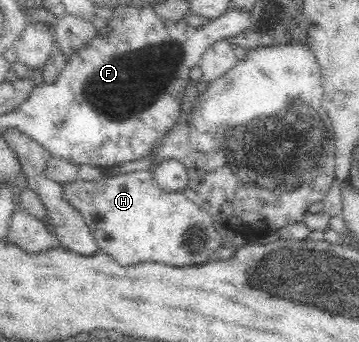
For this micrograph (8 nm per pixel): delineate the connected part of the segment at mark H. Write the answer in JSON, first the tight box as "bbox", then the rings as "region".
{"bbox":[60,170,220,266],"region":[[[135,170],[135,172],[127,172],[121,174],[121,176],[108,176],[99,177],[94,180],[84,180],[82,177],[78,177],[73,181],[66,181],[60,184],[61,186],[61,199],[63,203],[71,206],[75,211],[79,212],[79,215],[83,217],[85,224],[89,227],[91,234],[95,237],[96,243],[102,251],[110,254],[121,266],[131,266],[133,262],[161,262],[167,266],[187,266],[187,264],[201,264],[205,261],[212,260],[214,250],[220,246],[220,234],[216,231],[217,223],[214,222],[207,213],[203,213],[201,209],[191,199],[185,196],[183,191],[176,193],[166,193],[156,186],[151,171],[147,170]]]}

